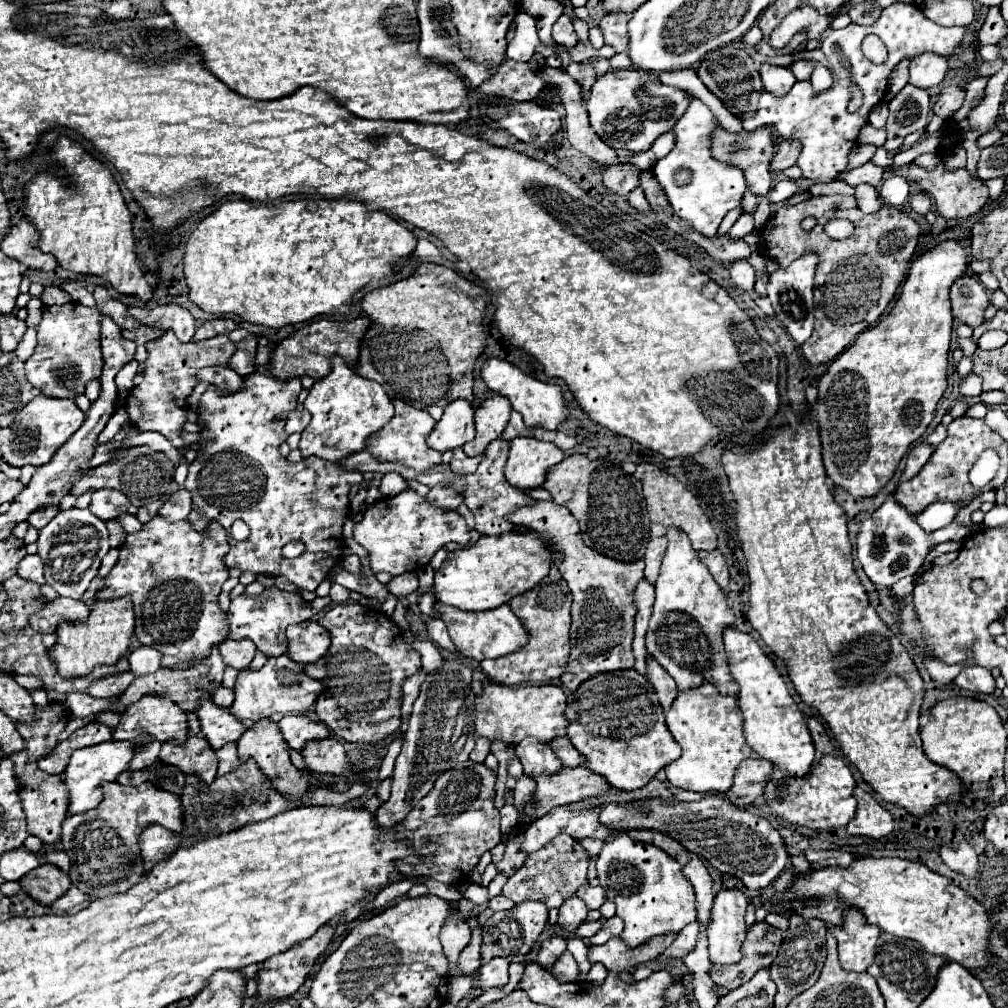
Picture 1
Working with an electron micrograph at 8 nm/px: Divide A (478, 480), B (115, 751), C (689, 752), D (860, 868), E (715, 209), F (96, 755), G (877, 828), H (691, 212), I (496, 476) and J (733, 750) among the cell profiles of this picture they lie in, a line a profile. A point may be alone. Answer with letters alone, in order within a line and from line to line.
A I
B F
C J
D
E H
G

